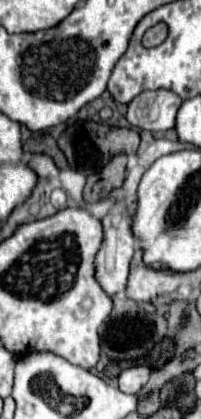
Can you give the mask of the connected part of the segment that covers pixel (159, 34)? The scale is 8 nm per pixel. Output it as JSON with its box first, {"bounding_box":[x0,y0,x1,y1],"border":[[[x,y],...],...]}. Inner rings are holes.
{"bounding_box":[143,22,167,48],"border":[[[159,22],[159,24],[151,26],[151,28],[145,32],[145,36],[143,36],[143,46],[147,46],[147,48],[157,46],[157,44],[161,44],[165,38],[167,38],[167,24],[165,24],[165,22]]]}

